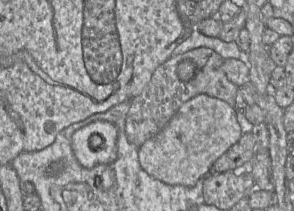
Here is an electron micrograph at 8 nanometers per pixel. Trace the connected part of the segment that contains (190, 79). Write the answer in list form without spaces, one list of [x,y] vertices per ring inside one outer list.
[[[200,47],[174,55],[159,65],[143,91],[130,100],[125,123],[128,141],[139,148],[157,135],[186,101],[200,94],[221,99],[236,108],[238,87],[228,80],[222,67],[223,61],[214,50]]]

